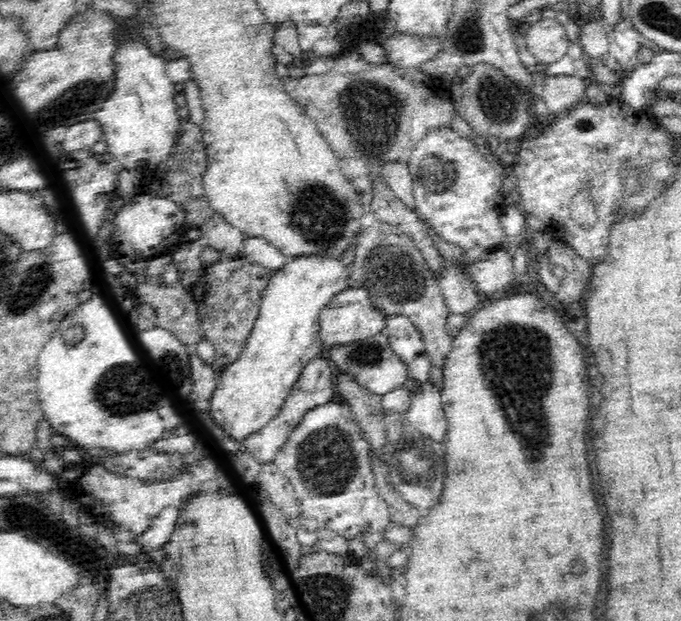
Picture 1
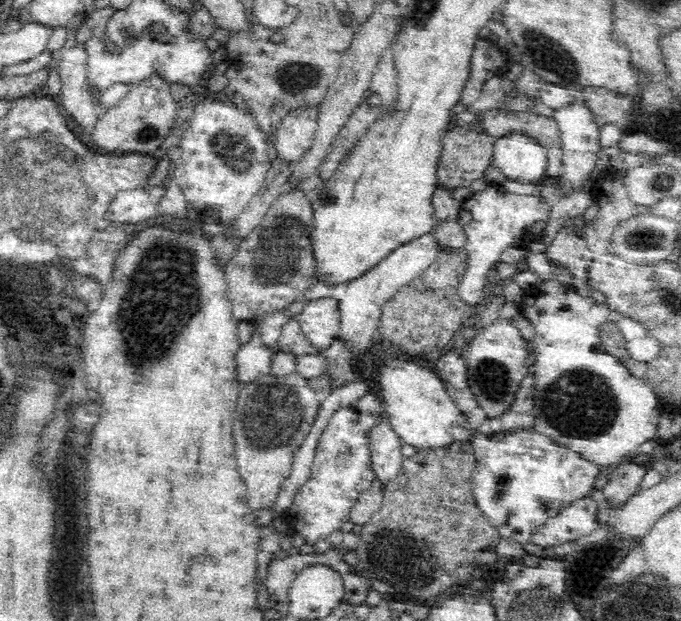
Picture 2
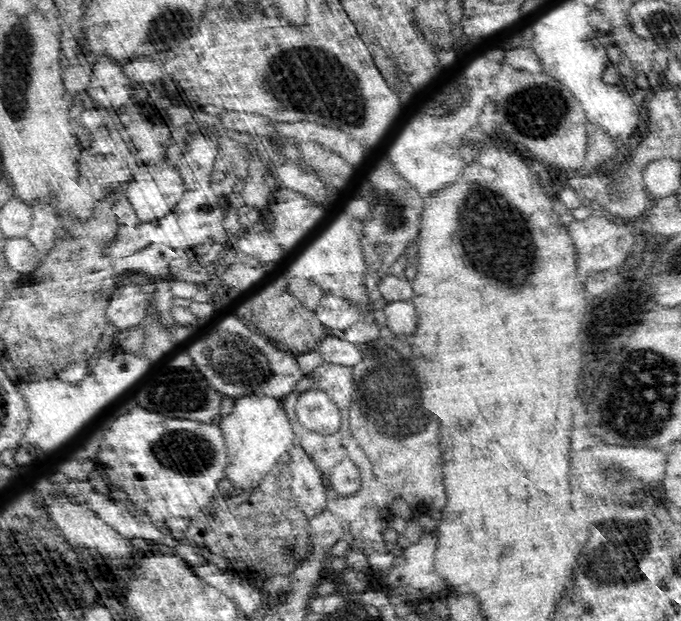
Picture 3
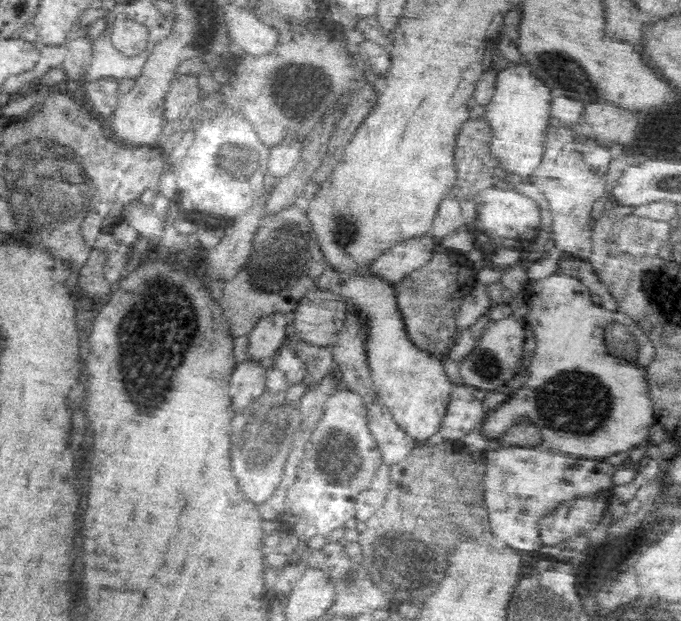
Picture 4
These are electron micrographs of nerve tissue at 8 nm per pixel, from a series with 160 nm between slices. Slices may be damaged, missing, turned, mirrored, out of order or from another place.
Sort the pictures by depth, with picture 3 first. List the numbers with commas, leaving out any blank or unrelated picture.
3, 2, 4, 1

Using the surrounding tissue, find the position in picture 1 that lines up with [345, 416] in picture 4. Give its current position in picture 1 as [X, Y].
[316, 427]

